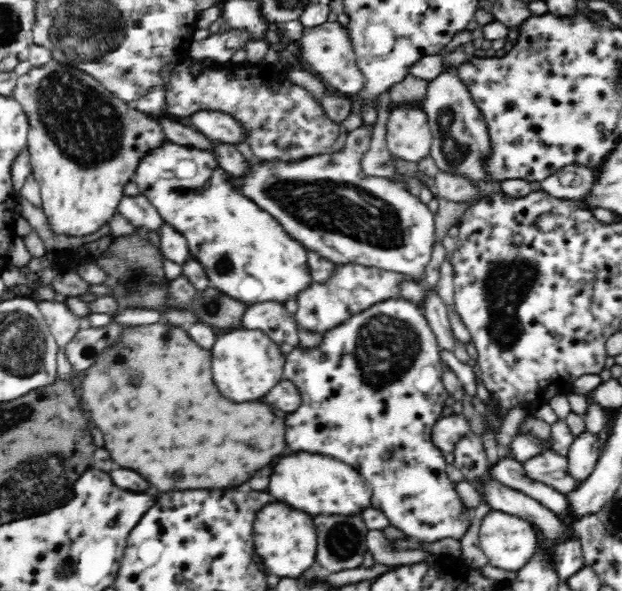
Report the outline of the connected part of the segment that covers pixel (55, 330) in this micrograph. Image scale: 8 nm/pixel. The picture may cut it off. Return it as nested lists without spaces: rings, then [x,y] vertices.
[[[39,300],[38,306],[59,348],[65,348],[86,325],[86,320],[77,317],[63,302]]]

